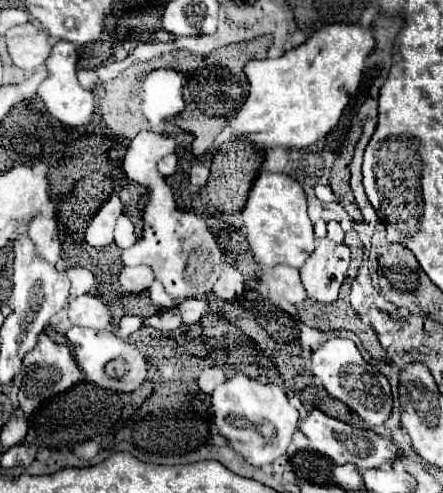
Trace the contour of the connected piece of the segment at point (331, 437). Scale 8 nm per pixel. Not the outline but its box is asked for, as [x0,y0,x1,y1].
[298,410,400,468]

